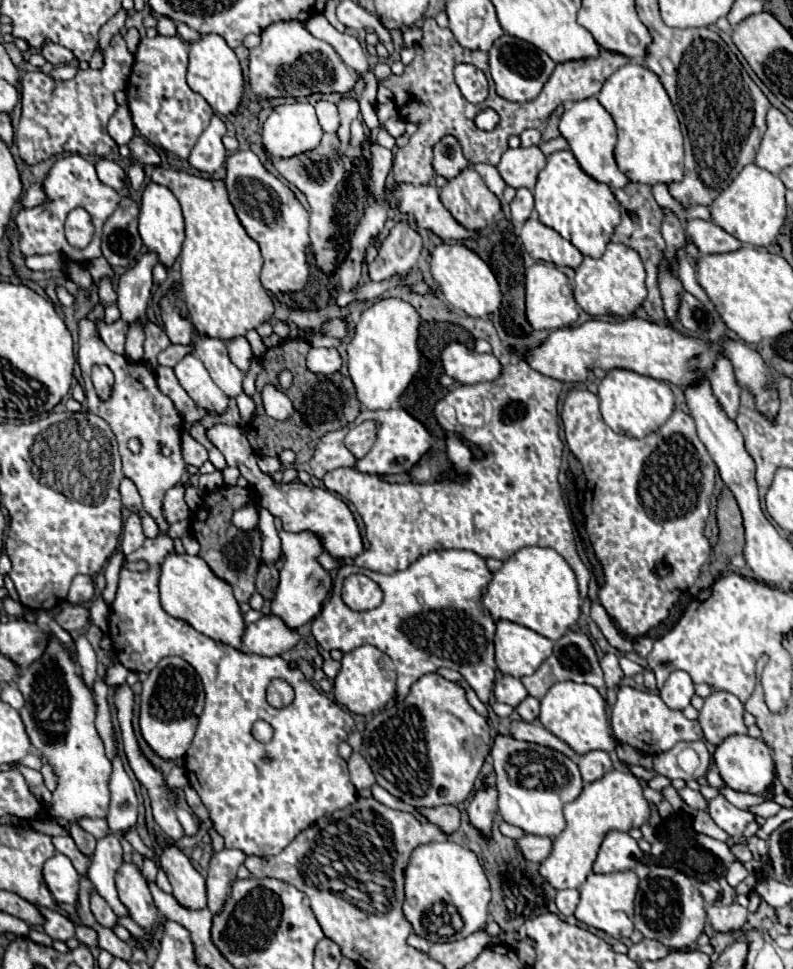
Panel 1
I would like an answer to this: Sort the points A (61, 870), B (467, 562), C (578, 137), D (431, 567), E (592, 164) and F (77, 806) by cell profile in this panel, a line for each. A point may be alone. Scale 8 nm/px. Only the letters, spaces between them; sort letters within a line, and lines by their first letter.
A
B D
C E
F

